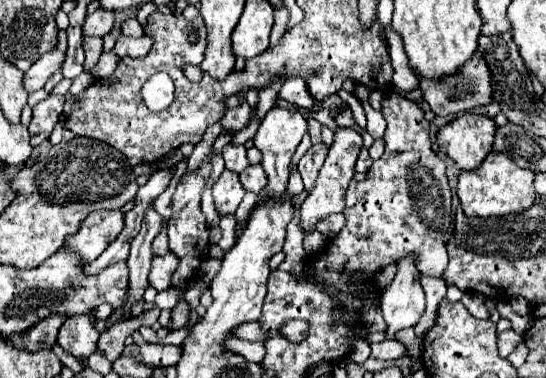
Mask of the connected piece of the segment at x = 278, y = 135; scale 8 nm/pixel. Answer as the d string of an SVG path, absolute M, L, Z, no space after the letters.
M271 109L267 113L267 117L263 119L253 143L255 147L263 153L263 169L269 177L269 183L265 185L263 193L257 197L257 203L267 201L267 199L279 199L281 193L285 193L287 189L287 181L289 181L289 161L297 149L297 145L301 143L303 135L307 131L307 121L299 111L287 111L287 109Z

